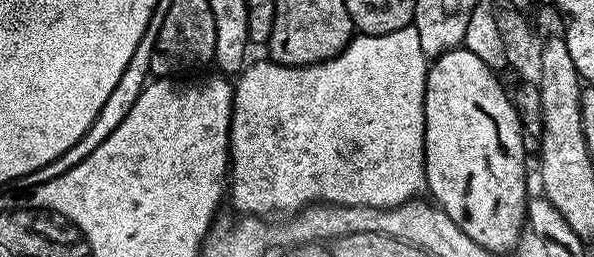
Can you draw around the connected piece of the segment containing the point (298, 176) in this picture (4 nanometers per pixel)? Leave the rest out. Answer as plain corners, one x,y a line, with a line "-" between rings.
412,25
405,29
397,29
393,33
385,33
384,35
365,35
356,34
347,47
336,55
334,59
326,59
320,63
313,65
305,65
304,67
290,67
289,65
281,65
280,63
272,63
264,61
264,63
248,62
243,70
239,72
234,80
235,96
233,97
233,113
231,114
231,146
229,148
229,165
235,168
235,178
230,180
235,185
235,203
241,208
249,211
265,211
274,210
274,207
298,207
307,199
325,198
333,199
335,202
344,203
398,203
401,199
406,199
407,195
411,195
412,191
419,191
427,187
427,174
425,173
425,165
423,158
425,157
425,89
427,88
427,69
429,60
427,55
421,49
421,37
417,37
417,29

